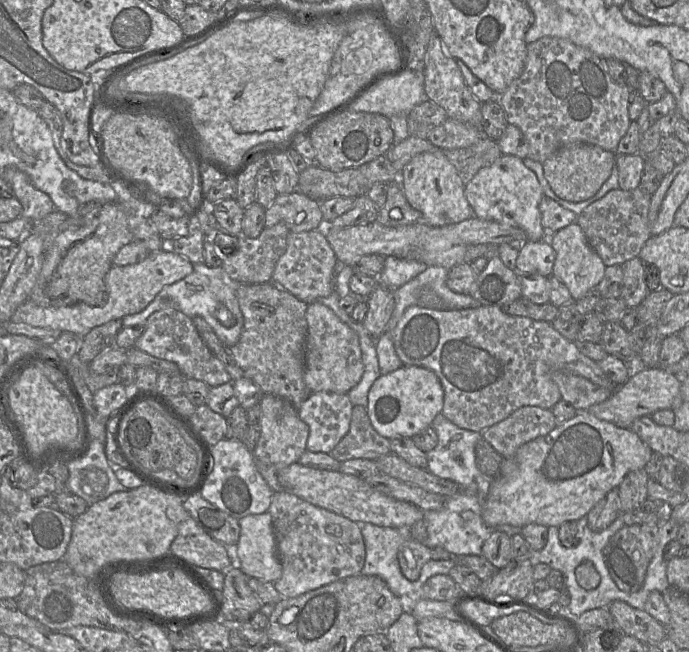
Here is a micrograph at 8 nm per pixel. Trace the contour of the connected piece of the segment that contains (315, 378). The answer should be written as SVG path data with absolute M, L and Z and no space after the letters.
M316 300L306 309L307 337L304 355L304 383L310 392L347 394L364 373L358 335L326 305Z

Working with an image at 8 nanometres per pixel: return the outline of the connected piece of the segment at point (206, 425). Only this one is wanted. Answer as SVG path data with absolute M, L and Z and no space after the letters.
M206 404L197 406L194 413L186 418L210 446L225 438L226 418Z

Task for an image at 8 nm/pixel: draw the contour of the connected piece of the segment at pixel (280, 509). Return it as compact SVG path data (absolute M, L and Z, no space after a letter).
M274 492L268 512L272 517L276 550L282 565L282 576L273 585L282 598L295 598L340 579L361 574L366 552L359 523L288 492Z

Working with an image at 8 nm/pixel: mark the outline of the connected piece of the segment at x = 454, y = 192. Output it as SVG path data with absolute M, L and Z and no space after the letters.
M442 150L415 156L399 174L398 183L409 204L421 213L421 221L432 227L457 224L474 216L465 196L465 185Z

